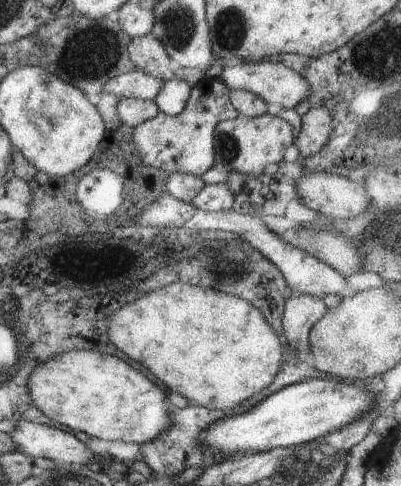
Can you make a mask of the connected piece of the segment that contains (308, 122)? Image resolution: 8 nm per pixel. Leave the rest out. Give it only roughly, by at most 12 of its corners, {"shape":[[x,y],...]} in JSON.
{"shape":[[322,105],[301,116],[295,144],[310,158],[330,140],[331,110]]}

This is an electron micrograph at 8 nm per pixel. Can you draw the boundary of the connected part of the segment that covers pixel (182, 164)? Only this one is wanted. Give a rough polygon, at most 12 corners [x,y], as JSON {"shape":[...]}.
{"shape":[[219,78],[192,86],[176,116],[135,126],[144,164],[201,177],[214,129],[236,118]]}

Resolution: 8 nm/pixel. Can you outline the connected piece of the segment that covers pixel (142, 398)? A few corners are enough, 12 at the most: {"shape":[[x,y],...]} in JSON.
{"shape":[[100,351],[30,374],[69,430],[142,444],[169,427],[164,390]]}

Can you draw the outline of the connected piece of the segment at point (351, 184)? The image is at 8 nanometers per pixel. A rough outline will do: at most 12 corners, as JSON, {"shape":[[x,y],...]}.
{"shape":[[326,171],[295,187],[304,206],[346,220],[371,201],[361,182]]}

